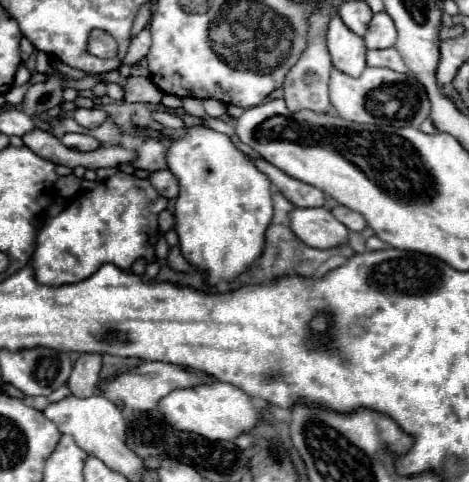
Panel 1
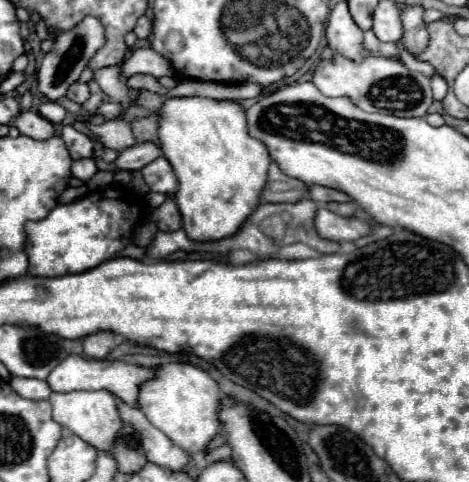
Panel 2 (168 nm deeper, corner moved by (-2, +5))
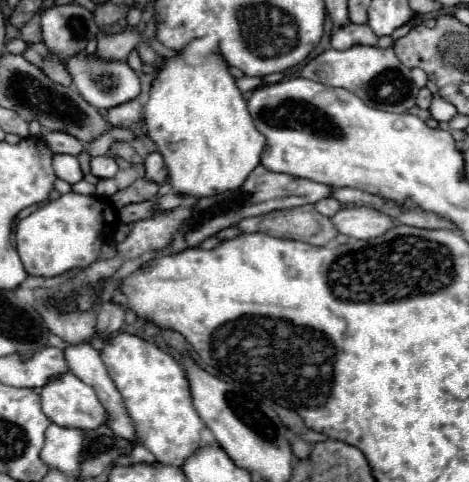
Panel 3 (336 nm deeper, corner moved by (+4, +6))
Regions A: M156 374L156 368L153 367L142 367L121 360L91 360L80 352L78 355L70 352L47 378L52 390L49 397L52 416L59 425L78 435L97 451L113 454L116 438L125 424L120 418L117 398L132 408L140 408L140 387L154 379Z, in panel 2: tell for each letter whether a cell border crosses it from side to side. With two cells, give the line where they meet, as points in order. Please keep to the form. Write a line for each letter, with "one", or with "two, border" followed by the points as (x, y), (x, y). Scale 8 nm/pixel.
A: two, border (52, 392), (75, 389), (105, 389), (109, 390), (116, 398)

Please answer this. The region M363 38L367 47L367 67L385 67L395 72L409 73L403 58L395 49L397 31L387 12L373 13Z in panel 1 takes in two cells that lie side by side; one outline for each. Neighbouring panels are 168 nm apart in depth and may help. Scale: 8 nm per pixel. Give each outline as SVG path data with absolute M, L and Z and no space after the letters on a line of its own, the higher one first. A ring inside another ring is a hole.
M385 11L373 13L363 38L367 49L383 50L395 47L397 31L390 15Z
M395 47L385 48L383 50L366 51L367 67L385 67L400 73L409 73L408 67L404 64Z

